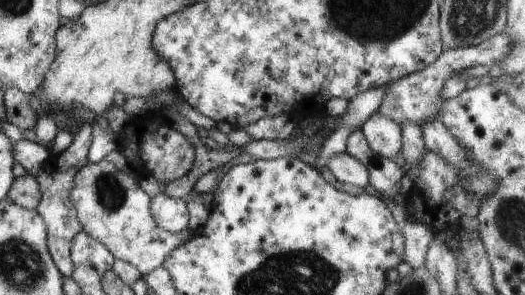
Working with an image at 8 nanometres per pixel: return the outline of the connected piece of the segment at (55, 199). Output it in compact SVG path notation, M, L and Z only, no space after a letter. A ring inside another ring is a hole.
M86 124L80 127L80 130L72 135L73 142L68 146L68 149L64 150L64 153L60 155L52 154L44 162L38 175L35 176L41 189L41 200L35 210L42 218L47 229L47 248L50 257L60 272L60 275L66 278L71 278L74 273L74 266L71 262L70 255L73 239L80 232L83 232L82 224L78 221L76 210L70 201L70 192L74 189L73 179L77 171L89 162L87 157L91 144L92 124Z

